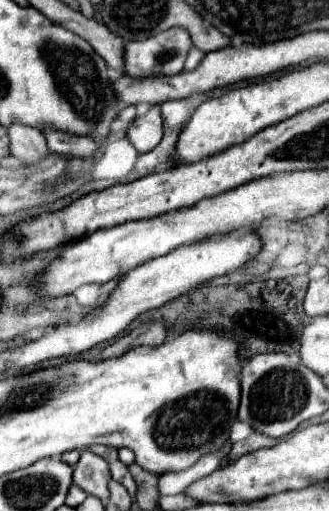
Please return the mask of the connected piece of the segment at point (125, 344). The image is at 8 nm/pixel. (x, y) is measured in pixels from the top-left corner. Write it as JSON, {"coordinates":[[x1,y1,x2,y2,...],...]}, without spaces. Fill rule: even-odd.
{"coordinates":[[143,323,137,329,133,329,131,333,127,333,125,337,117,339,115,343,107,345,101,353,99,359,113,359,113,357,121,357,123,353,127,353,133,347,157,347,165,341,167,329,161,323]]}

